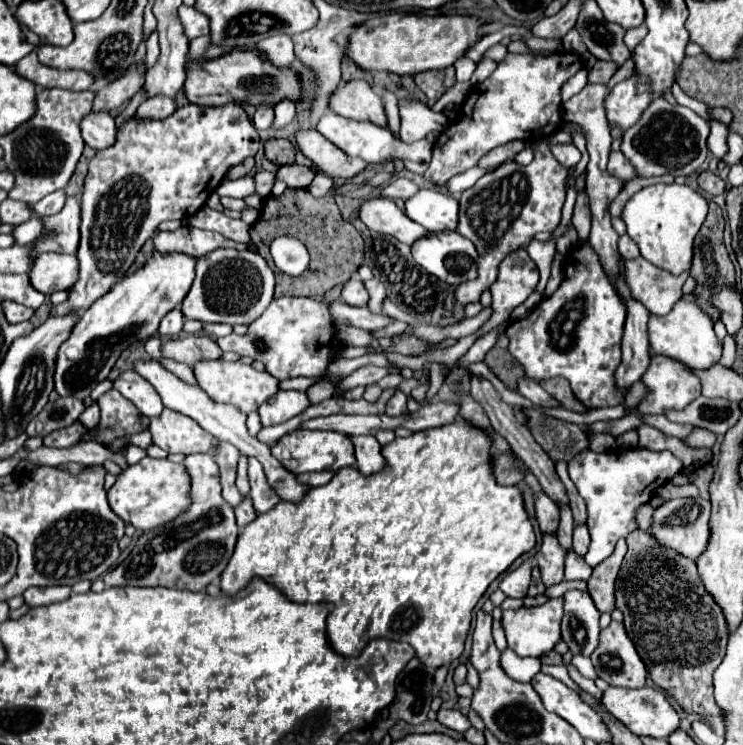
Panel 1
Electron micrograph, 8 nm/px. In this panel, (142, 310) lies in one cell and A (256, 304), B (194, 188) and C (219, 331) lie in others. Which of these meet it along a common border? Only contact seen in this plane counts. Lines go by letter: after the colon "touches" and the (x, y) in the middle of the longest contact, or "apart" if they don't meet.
A: touches (191, 283)
B: touches (104, 294)
C: apart

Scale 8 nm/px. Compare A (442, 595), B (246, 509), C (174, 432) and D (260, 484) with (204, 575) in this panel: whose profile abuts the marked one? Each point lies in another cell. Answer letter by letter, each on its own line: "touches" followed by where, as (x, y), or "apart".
A: touches (231, 556)
B: touches (235, 520)
C: touches (197, 453)
D: apart

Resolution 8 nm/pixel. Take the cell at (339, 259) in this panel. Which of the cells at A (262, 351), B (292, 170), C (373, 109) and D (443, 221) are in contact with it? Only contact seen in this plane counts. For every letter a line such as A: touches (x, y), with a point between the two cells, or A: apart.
A: touches (292, 296)
B: touches (298, 188)
C: apart
D: apart

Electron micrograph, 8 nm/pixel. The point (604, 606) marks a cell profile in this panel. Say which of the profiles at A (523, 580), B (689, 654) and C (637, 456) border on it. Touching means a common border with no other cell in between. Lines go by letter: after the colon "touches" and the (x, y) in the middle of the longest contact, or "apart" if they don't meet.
A: apart
B: touches (618, 572)
C: touches (610, 554)

